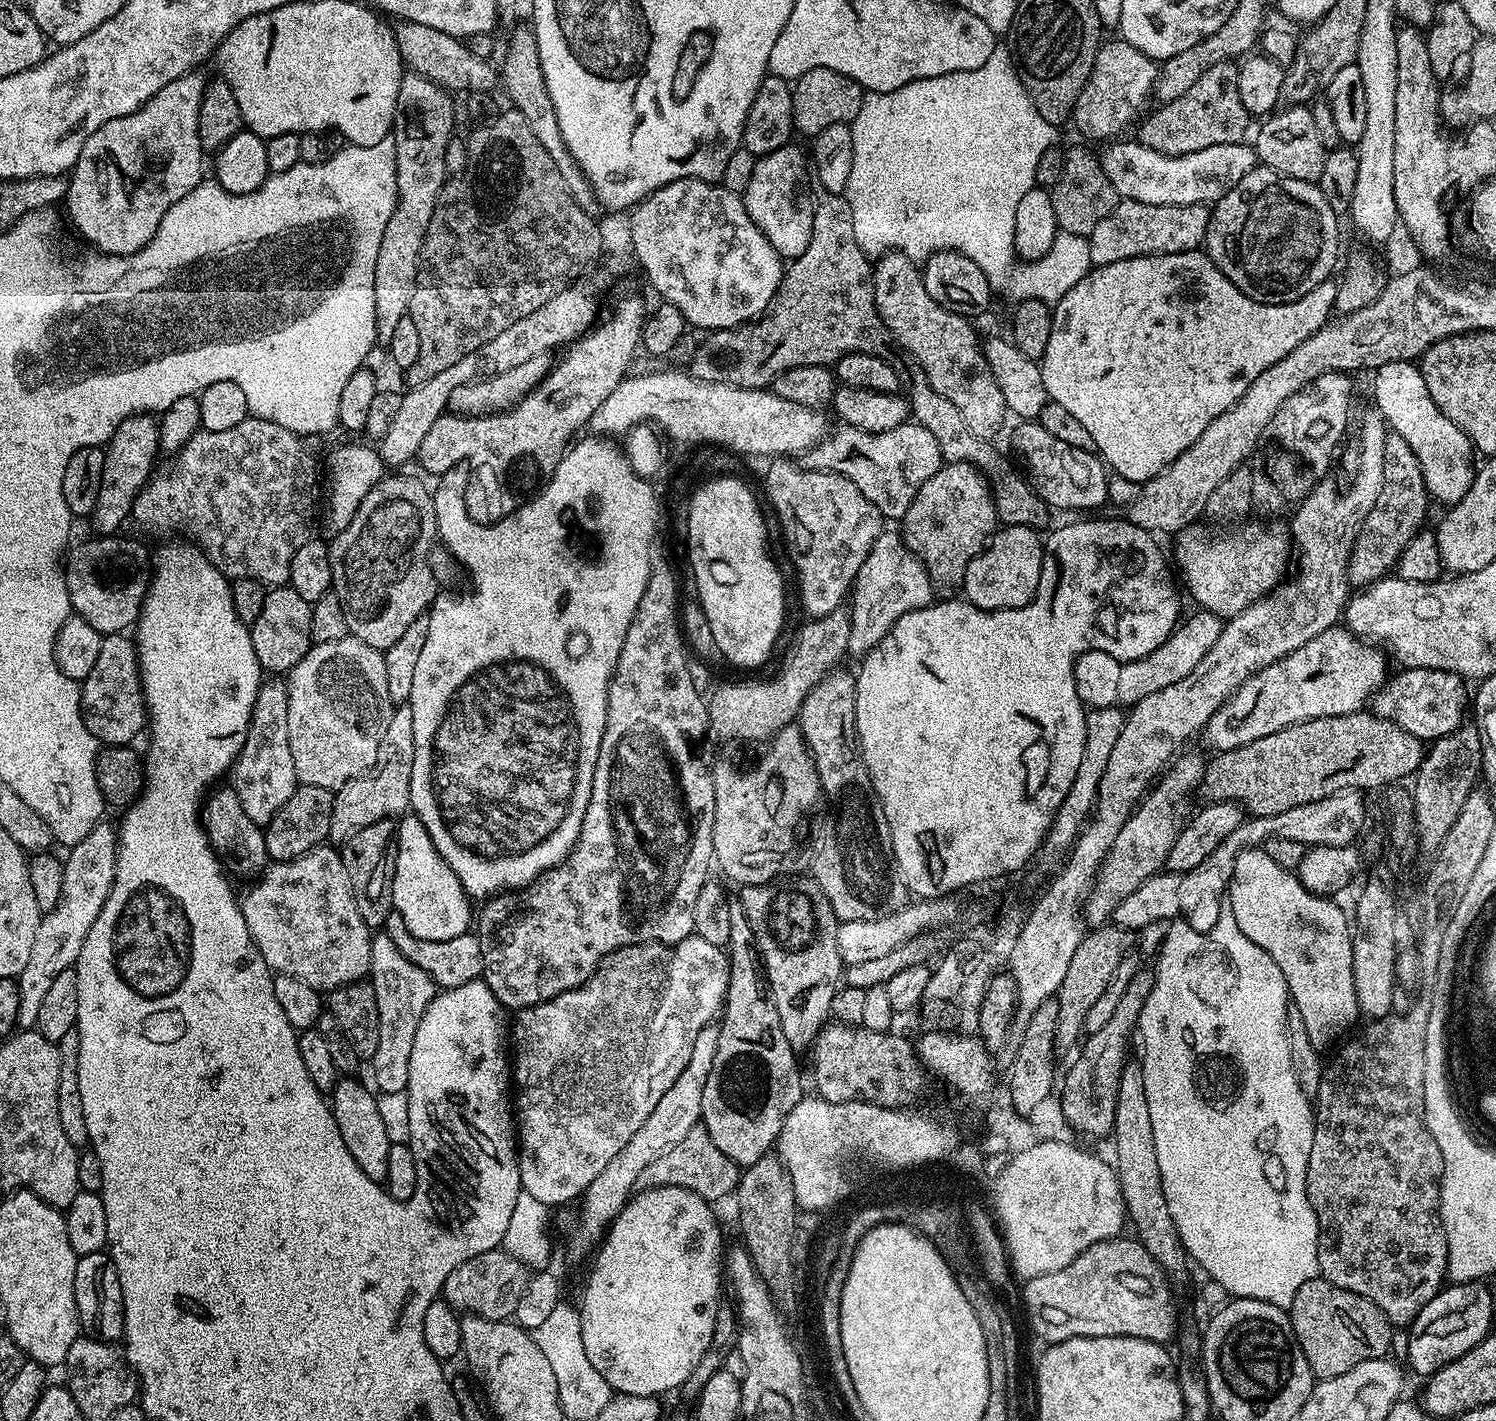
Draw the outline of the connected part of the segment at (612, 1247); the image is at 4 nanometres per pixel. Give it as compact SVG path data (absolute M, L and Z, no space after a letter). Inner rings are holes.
M662 1186L661 1188L646 1188L637 1191L629 1200L628 1205L613 1220L611 1227L603 1237L596 1261L592 1264L592 1273L588 1276L588 1285L584 1288L584 1305L579 1305L581 1320L582 1343L585 1346L589 1362L602 1374L609 1383L613 1393L622 1395L642 1395L663 1397L663 1392L683 1389L686 1378L698 1366L702 1354L710 1346L710 1338L714 1334L716 1311L722 1307L720 1300L720 1284L722 1288L722 1247L720 1248L720 1224L712 1213L713 1205L685 1188L678 1186Z

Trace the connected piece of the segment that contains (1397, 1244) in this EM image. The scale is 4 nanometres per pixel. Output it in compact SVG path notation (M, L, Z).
M1424 1000L1420 1008L1410 1006L1405 1012L1369 1019L1368 1025L1361 1030L1360 1036L1354 1037L1353 1040L1345 1039L1339 1045L1340 1053L1332 1061L1324 1064L1322 1082L1314 1098L1316 1129L1310 1150L1310 1162L1306 1170L1306 1190L1310 1198L1310 1206L1316 1212L1320 1227L1320 1241L1318 1242L1320 1276L1331 1284L1357 1292L1370 1302L1374 1302L1374 1306L1378 1306L1378 1310L1382 1310L1382 1314L1386 1314L1386 1318L1394 1326L1411 1325L1412 1319L1420 1313L1422 1306L1426 1306L1426 1302L1430 1302L1430 1298L1437 1296L1441 1288L1445 1287L1448 1275L1448 1243L1444 1233L1444 1224L1440 1220L1440 1179L1444 1176L1444 1159L1442 1150L1438 1150L1438 1142L1434 1142L1434 1134L1430 1134L1424 1121L1423 1080L1426 1074L1426 1061L1423 1058L1423 1052L1426 1046L1429 1014L1428 1000Z

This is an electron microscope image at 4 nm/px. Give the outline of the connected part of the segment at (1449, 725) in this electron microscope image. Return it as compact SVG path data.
M1404 668L1394 676L1372 694L1370 711L1378 718L1397 723L1423 742L1442 738L1465 723L1464 707L1469 707L1470 692L1464 689L1464 677L1441 668Z

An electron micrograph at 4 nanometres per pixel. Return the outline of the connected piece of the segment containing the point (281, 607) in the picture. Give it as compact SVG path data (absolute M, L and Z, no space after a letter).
M272 586L266 591L266 602L262 604L262 614L258 614L258 622L250 625L254 654L258 658L261 669L265 673L281 672L287 674L312 648L314 643L310 630L312 605L290 586Z

